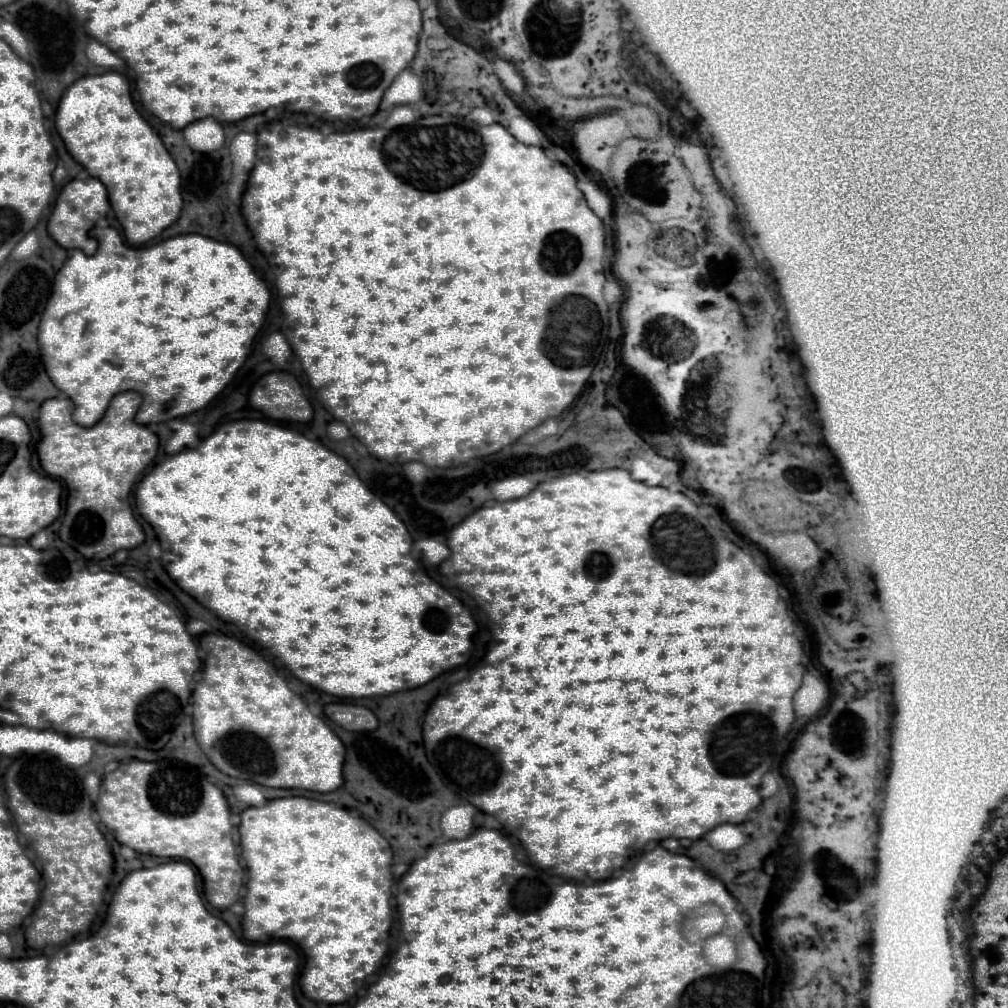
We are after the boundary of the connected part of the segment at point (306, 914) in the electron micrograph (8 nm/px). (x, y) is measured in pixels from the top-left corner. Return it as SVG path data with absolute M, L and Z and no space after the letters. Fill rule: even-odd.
M303 796L273 799L263 807L245 809L239 833L249 871L243 915L245 939L253 943L293 939L305 951L306 965L299 985L309 999L335 1005L353 997L355 985L375 973L387 953L393 883L393 853L387 839L357 811Z

